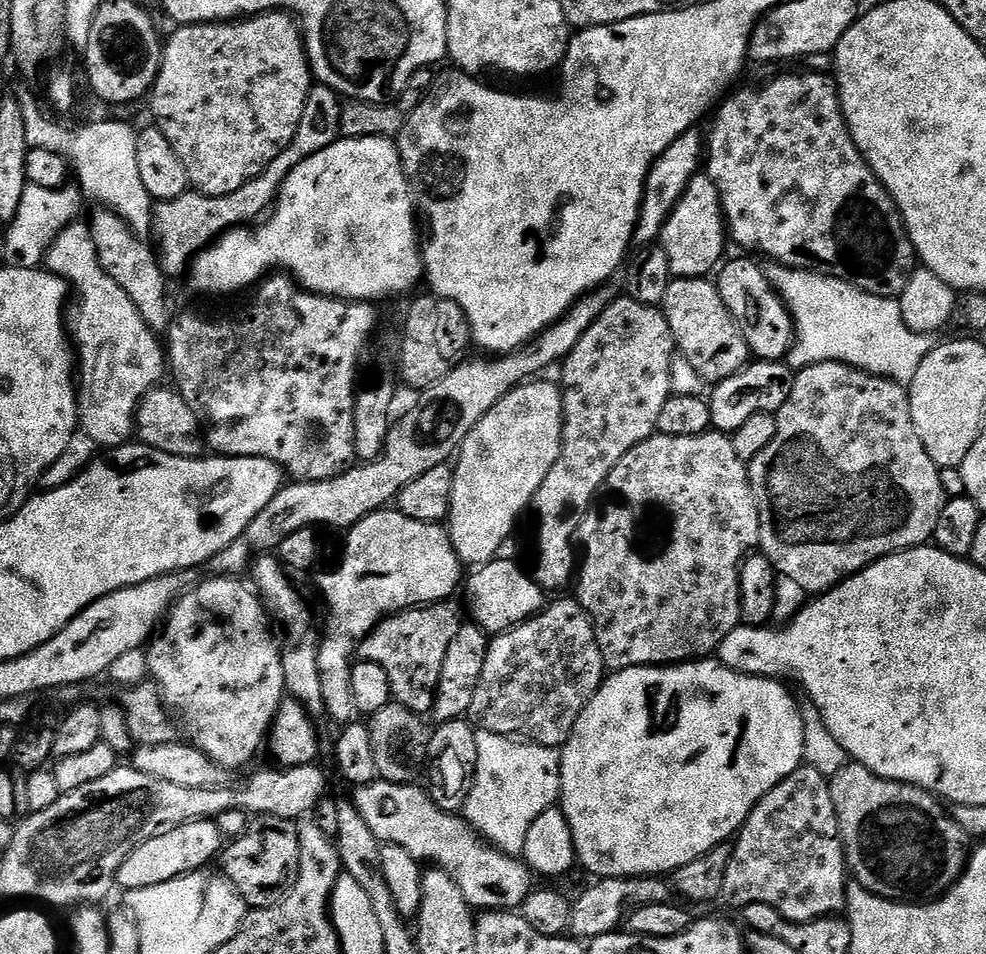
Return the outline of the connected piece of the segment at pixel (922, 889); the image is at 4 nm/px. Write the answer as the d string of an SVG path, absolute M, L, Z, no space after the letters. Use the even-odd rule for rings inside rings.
M855 762L842 766L842 770L838 770L838 774L831 776L830 787L832 789L834 810L840 823L840 837L844 843L844 858L847 871L873 896L881 896L884 900L894 900L897 902L928 902L937 894L947 892L956 883L966 863L966 848L964 852L966 837L964 831L957 826L956 821L946 811L945 805L933 793L928 792L924 788L918 788L914 784L904 784L900 780L887 780L881 776L875 776L866 766Z

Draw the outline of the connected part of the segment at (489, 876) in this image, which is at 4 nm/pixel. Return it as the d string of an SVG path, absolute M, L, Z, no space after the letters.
M377 779L375 784L367 784L356 788L354 803L356 808L366 818L366 826L374 830L374 834L380 839L381 845L393 844L402 846L415 860L427 862L429 865L440 868L454 882L458 882L458 890L466 894L466 902L474 910L516 910L523 904L534 890L534 873L523 859L515 856L507 856L501 848L495 848L489 844L463 815L443 812L431 795L423 787L411 784L391 784L382 779Z

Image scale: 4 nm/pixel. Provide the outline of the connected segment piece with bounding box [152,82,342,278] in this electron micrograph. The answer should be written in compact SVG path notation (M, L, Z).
M313 83L310 94L306 98L306 110L302 110L302 122L298 124L298 134L294 134L290 146L282 150L282 154L278 154L278 158L274 158L274 162L270 162L270 166L262 170L262 174L258 174L258 178L250 178L250 182L234 190L234 194L204 196L198 191L189 190L173 200L159 201L152 213L152 232L154 237L156 236L156 240L154 239L156 258L165 276L183 277L199 252L203 252L209 244L219 240L230 229L263 217L275 205L276 196L280 192L280 187L286 182L290 170L294 170L294 166L310 158L310 154L318 154L318 150L326 150L326 146L341 139L341 130L340 93L333 88L327 88L325 84Z

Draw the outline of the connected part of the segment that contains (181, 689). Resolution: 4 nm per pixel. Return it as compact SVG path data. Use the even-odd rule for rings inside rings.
M223 574L211 578L197 588L189 587L168 609L158 635L146 648L148 675L175 719L184 723L187 743L202 750L219 768L231 770L246 767L260 748L262 752L265 747L278 710L286 699L284 654L281 641L276 641L272 633L270 613L259 595L247 583L244 585L243 579Z

